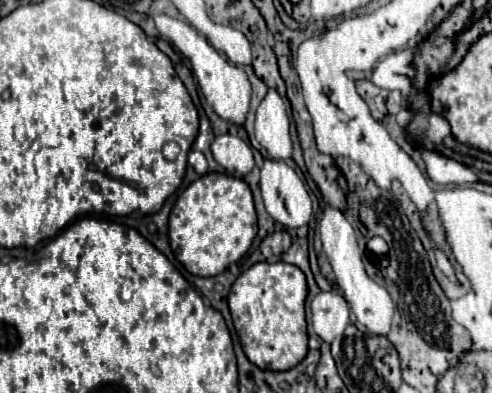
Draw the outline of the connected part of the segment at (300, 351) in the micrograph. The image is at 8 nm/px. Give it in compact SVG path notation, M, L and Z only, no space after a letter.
M256 263L232 285L228 305L234 329L242 341L246 357L266 371L288 371L308 353L308 333L304 319L306 301L304 273L288 263Z

